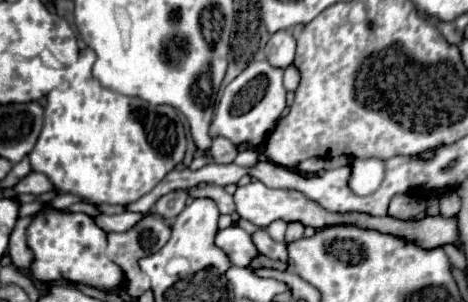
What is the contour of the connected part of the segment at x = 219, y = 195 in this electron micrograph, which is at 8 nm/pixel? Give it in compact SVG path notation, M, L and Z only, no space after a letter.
M199 185L199 187L189 189L189 195L191 197L211 197L217 203L221 213L229 213L231 215L235 211L233 197L223 187L217 187L217 185Z

